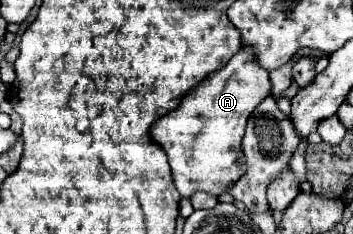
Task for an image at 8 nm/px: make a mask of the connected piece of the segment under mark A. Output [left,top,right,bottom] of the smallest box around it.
[149,51,269,197]

